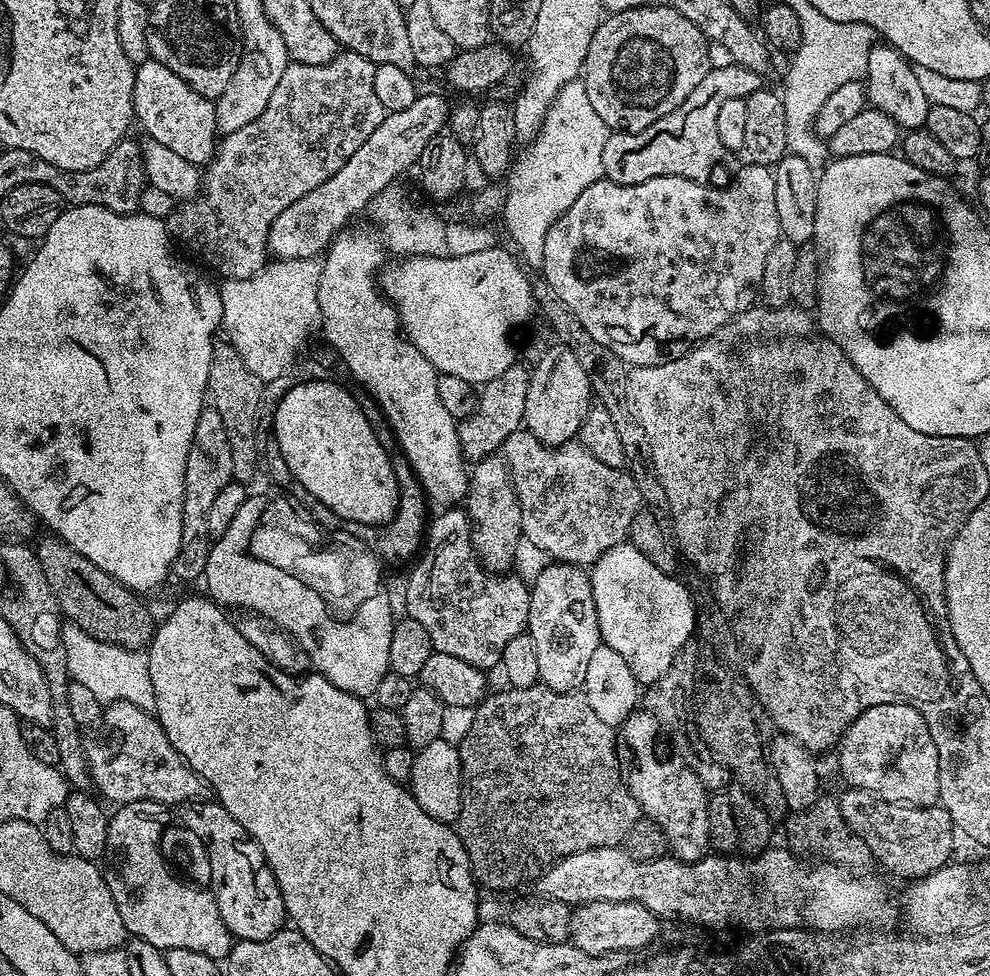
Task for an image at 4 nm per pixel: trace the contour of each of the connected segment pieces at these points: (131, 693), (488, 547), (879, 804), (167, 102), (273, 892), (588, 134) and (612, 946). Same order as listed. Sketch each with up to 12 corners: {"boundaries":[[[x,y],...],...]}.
{"boundaries":[[[65,623],[73,681],[102,702],[152,712],[147,651],[126,649]],[[499,455],[468,473],[472,550],[493,574],[513,567],[520,508]],[[838,796],[877,865],[914,881],[953,859],[946,809]],[[149,58],[134,110],[147,139],[204,166],[215,103]],[[212,798],[185,800],[208,840],[211,892],[236,940],[286,924],[255,840]],[[583,79],[558,90],[515,157],[504,228],[529,269],[604,176],[609,135]],[[586,902],[568,917],[586,954],[632,954],[658,917],[632,902]]]}

